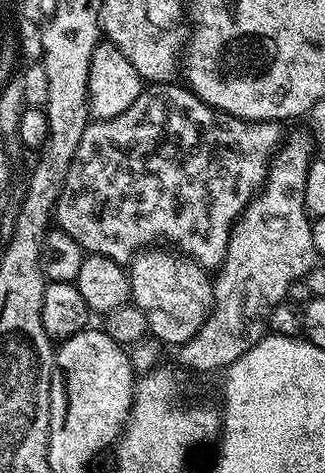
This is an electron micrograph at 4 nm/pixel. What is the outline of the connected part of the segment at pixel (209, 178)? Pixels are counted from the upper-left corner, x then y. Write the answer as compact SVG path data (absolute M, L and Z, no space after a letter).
M147 85L142 94L136 96L136 100L132 100L130 107L124 112L120 112L120 116L91 121L84 132L84 136L80 136L80 148L76 148L72 168L68 168L68 176L64 188L60 192L60 200L54 206L54 218L57 229L68 232L68 236L72 236L72 240L76 240L76 244L80 244L80 248L86 254L108 256L112 260L126 264L144 247L155 243L152 241L156 238L167 238L168 241L175 242L175 244L170 244L178 247L203 268L217 268L222 265L234 223L237 222L239 214L245 210L252 195L258 192L265 181L270 159L274 156L280 141L283 139L284 130L281 130L281 125L278 122L247 122L246 119L237 118L231 114L222 114L219 117L213 106L200 100L185 85L178 85Z

